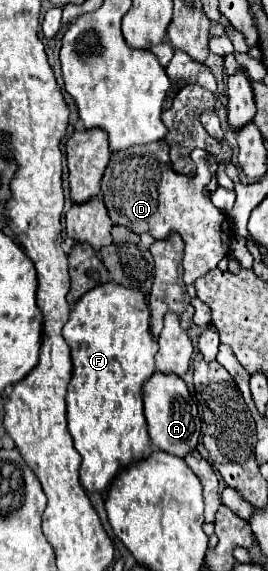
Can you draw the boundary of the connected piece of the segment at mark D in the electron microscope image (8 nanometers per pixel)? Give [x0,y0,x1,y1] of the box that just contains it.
[102,142,230,286]

